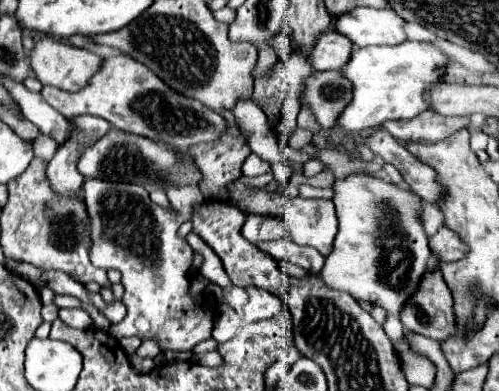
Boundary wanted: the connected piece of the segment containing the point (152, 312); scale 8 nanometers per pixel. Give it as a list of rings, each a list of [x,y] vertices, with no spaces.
[[[86,178],[82,196],[90,216],[90,258],[94,266],[114,268],[122,274],[122,304],[127,314],[120,324],[110,328],[114,338],[152,338],[162,350],[192,350],[202,342],[202,332],[212,332],[216,312],[200,308],[202,296],[188,296],[194,252],[178,236],[178,228],[192,218],[196,204],[204,202],[204,196],[198,186],[172,186],[166,192],[170,192],[172,210],[156,206],[142,186]]]

